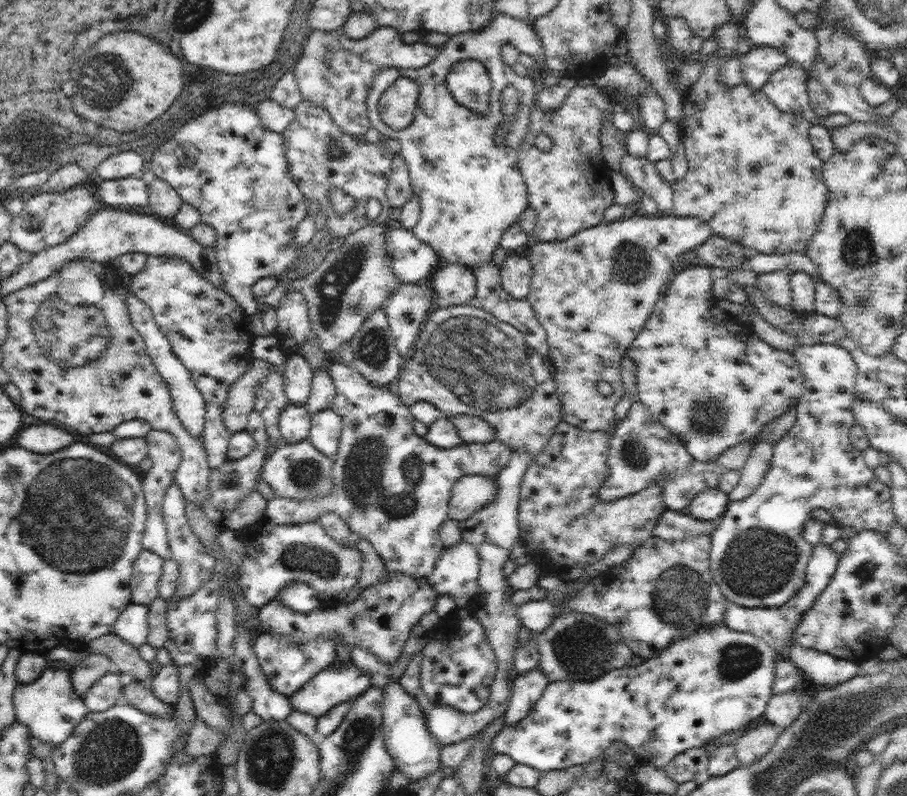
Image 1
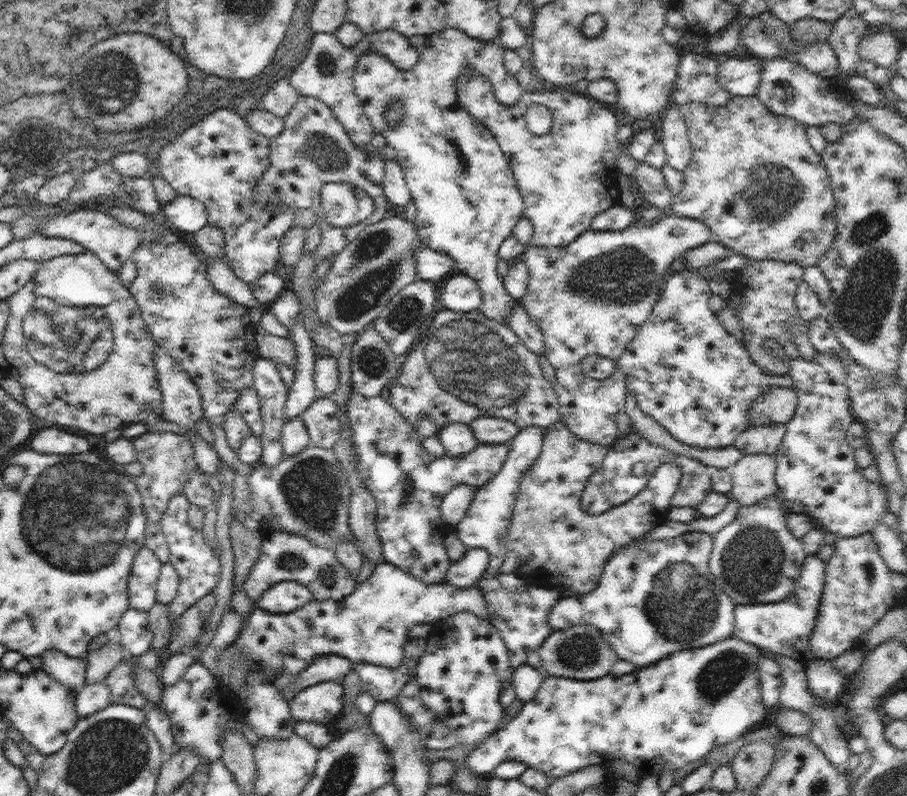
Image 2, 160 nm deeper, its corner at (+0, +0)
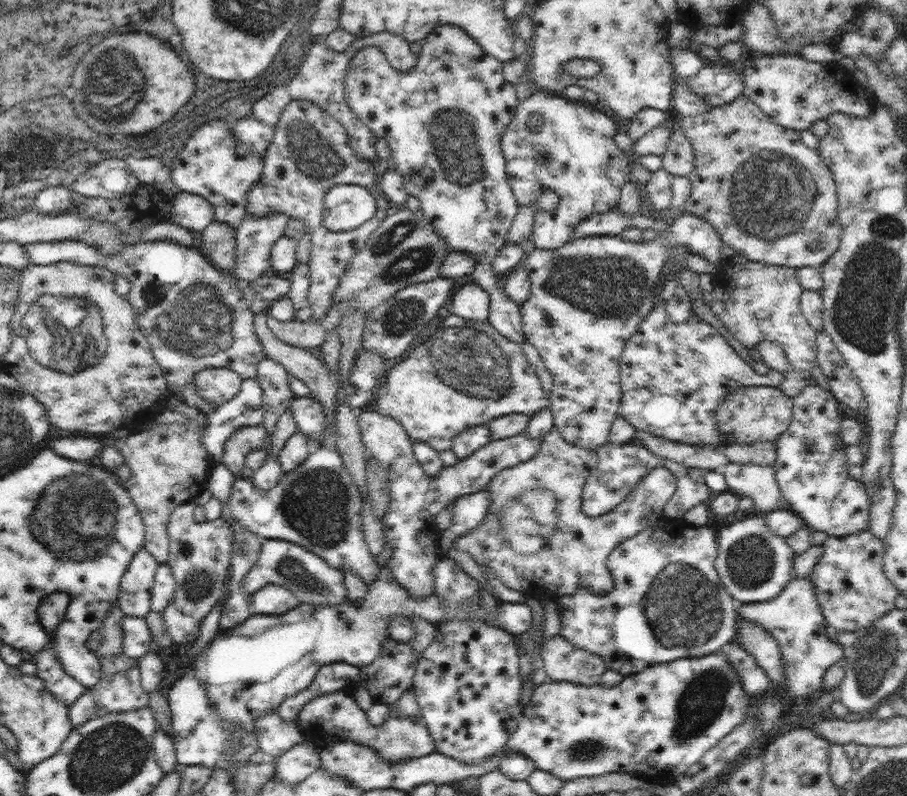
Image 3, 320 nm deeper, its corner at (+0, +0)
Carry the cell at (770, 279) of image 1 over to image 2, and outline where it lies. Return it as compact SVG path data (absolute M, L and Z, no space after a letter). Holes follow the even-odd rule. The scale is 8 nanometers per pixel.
M749 259L743 267L734 270L732 293L740 296L739 303L733 308L739 318L743 332L743 343L750 358L766 374L786 374L788 365L771 355L769 343L772 340L783 346L786 357L800 357L797 344L793 341L793 330L807 334L809 324L799 314L795 303L798 285L803 282L805 269L796 263L772 259Z

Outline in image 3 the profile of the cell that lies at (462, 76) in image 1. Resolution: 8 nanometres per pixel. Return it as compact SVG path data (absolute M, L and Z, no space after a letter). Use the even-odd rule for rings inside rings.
M536 88L530 97L524 99L522 106L524 106L524 124L514 115L509 127L500 137L508 183L518 206L534 208L534 226L528 239L531 247L542 250L557 249L572 239L574 229L584 221L584 218L596 213L606 213L617 206L622 186L631 179L631 163L634 158L630 153L622 152L614 144L616 124L612 118L602 113L600 108ZM531 114L539 114L541 123L537 131L531 131L529 127ZM544 191L554 191L560 196L558 209L554 212L542 211L538 207L538 198Z

